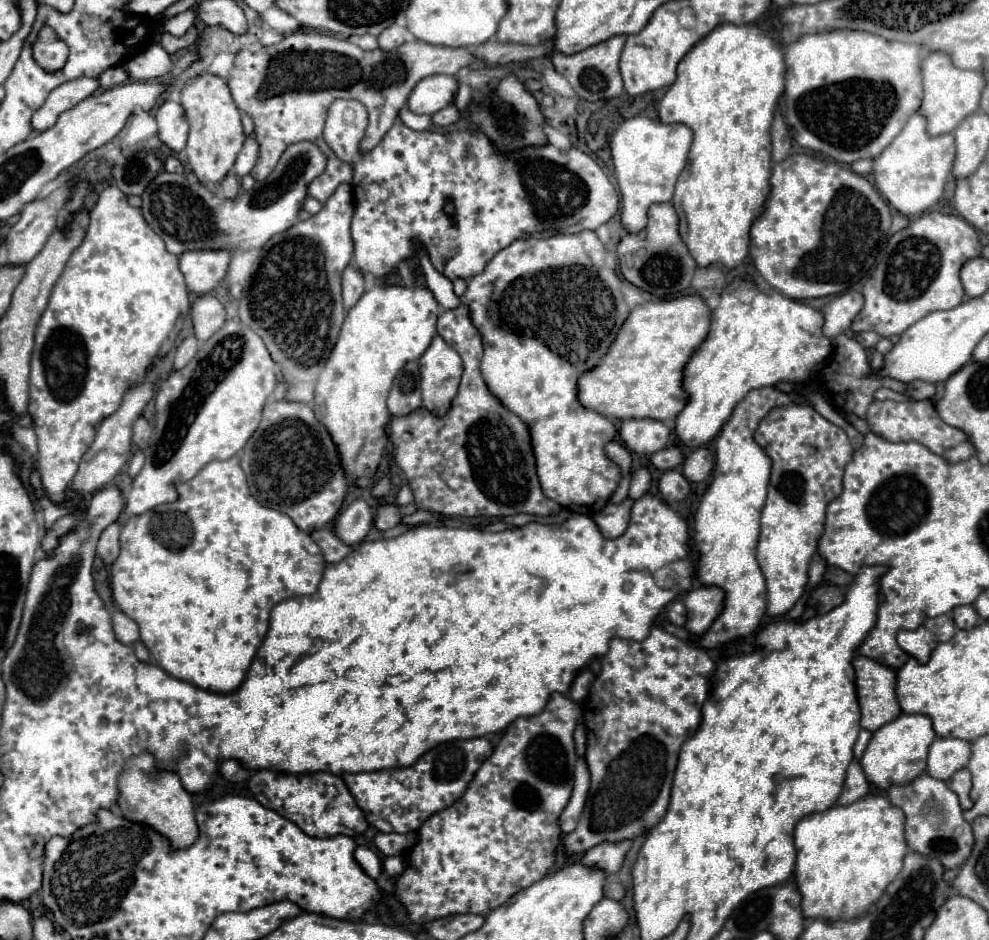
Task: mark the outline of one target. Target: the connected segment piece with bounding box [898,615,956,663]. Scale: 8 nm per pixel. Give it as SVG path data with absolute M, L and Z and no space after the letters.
M940 615L932 619L928 617L916 631L900 631L898 643L918 663L926 663L934 647L938 643L952 639L954 633L956 633L956 625L952 623L950 615Z

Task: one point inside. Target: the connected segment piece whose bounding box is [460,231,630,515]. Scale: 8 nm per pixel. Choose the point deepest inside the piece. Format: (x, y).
(548, 309)

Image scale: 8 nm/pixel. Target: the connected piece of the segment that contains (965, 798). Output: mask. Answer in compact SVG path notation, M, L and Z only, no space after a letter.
M960 769L956 775L952 775L950 781L946 781L946 785L958 795L962 809L970 809L972 807L972 799L970 799L972 781L970 781L970 771L968 769Z

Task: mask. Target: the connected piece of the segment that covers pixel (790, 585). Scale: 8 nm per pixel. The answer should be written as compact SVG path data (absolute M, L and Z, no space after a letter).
M806 405L772 409L760 421L754 439L772 459L772 479L762 511L758 563L768 587L768 615L780 617L804 595L808 565L824 533L826 507L842 491L844 467L852 461L854 449L840 427Z

